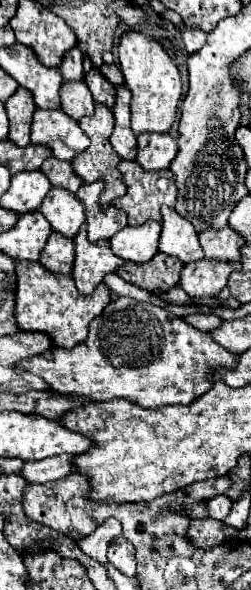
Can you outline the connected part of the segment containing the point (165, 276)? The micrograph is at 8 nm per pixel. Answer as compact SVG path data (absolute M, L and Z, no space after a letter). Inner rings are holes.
M156 254L150 262L142 266L134 262L124 262L116 272L126 282L144 288L144 290L168 290L180 282L180 270L184 268L178 258L170 258L166 254Z

